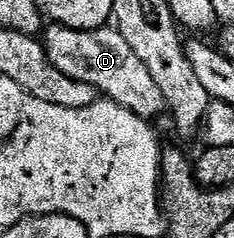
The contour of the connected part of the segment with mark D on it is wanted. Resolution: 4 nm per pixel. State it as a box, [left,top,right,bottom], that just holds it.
[42,24,166,120]

